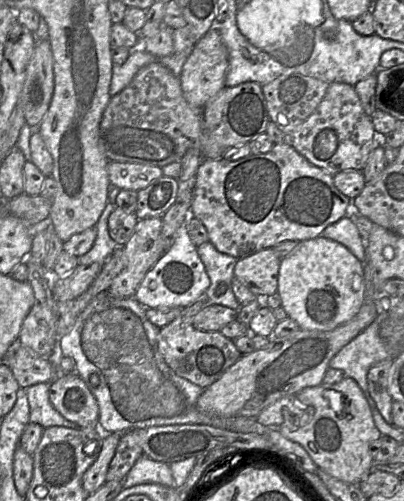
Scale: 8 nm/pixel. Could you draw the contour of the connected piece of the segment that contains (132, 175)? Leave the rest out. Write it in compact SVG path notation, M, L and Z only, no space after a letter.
M109 161L107 172L111 185L136 192L163 175L162 168L158 166L116 161Z

